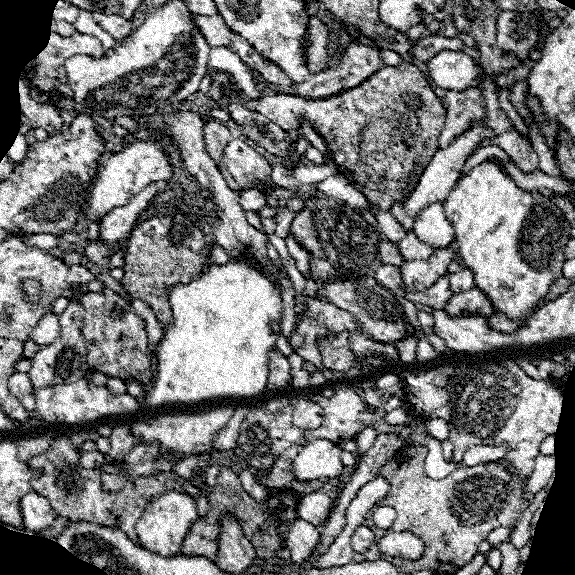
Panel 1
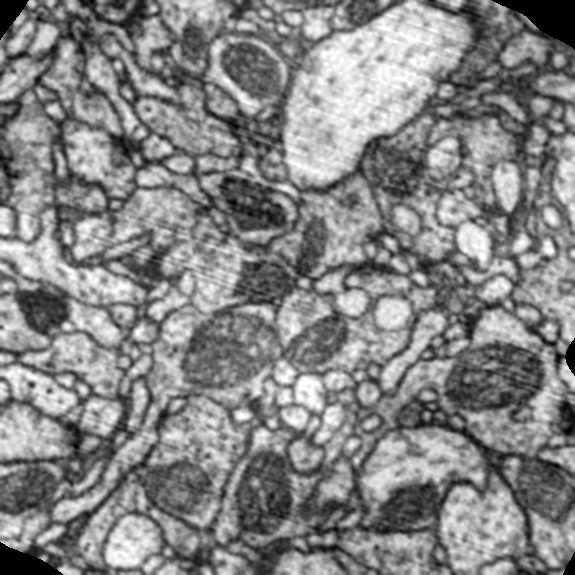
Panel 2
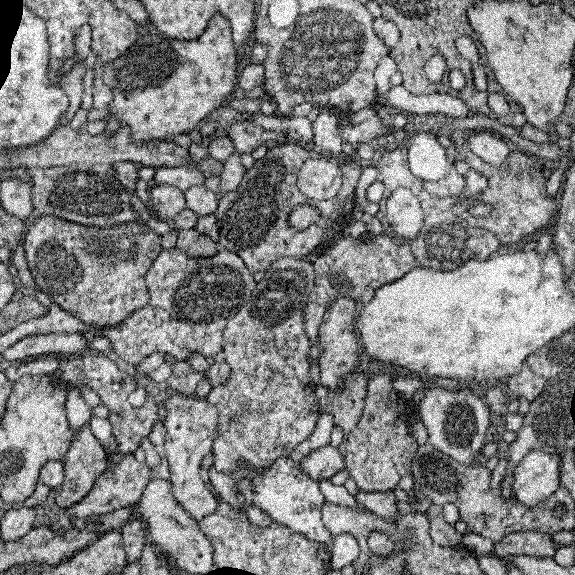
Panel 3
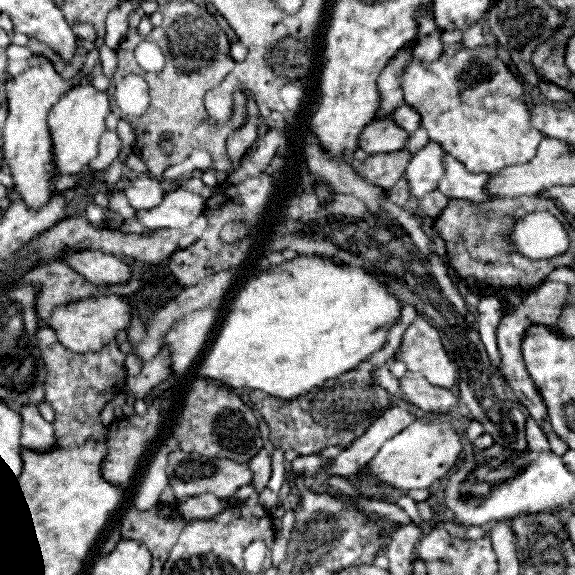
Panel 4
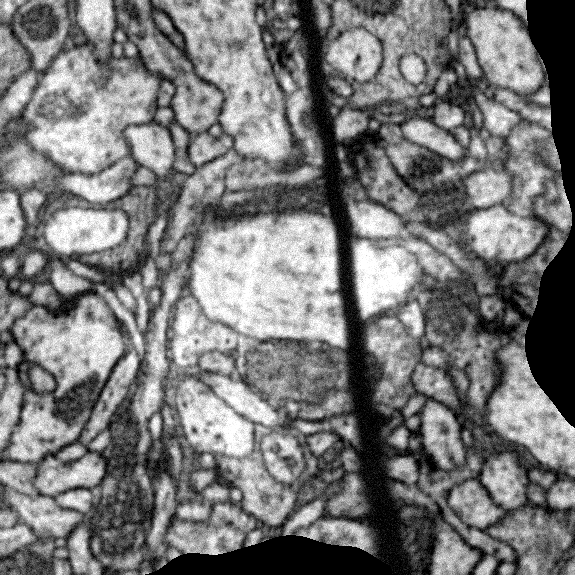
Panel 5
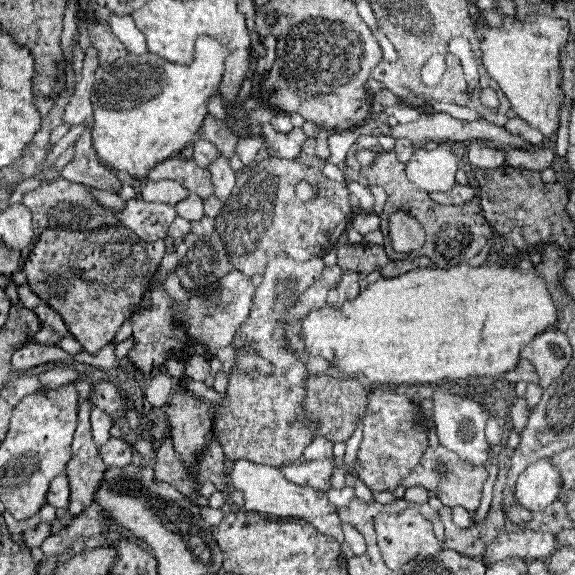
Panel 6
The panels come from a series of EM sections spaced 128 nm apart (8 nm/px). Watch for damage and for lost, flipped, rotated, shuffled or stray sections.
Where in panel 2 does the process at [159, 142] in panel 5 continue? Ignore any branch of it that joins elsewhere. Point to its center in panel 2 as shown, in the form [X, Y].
[309, 390]

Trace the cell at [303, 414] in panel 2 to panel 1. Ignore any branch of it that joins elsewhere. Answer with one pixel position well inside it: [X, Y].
[436, 181]

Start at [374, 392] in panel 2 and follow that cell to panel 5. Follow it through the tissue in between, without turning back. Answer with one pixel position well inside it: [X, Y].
[165, 95]

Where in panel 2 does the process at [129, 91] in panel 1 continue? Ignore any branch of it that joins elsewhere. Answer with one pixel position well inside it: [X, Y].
[0, 216]

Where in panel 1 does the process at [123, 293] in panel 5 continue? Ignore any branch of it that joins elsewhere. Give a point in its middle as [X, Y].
[224, 61]

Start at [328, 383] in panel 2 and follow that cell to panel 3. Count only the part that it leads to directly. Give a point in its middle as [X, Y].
[231, 179]

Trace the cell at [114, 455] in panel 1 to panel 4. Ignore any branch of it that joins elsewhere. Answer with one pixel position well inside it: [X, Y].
[152, 373]

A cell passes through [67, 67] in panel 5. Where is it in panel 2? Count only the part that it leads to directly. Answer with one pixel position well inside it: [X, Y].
[402, 483]

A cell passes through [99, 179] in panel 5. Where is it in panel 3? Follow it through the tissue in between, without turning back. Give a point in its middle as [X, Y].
[182, 177]

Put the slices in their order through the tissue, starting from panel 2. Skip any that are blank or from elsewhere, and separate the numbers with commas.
2, 3, 6, 1, 4, 5

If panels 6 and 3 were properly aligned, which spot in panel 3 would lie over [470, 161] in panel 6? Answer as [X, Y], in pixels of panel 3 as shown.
[474, 160]

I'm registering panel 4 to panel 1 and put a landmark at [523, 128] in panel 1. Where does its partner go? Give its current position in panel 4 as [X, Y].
[560, 120]

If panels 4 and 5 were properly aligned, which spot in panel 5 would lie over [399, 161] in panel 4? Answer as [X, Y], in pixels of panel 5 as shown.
[185, 140]

